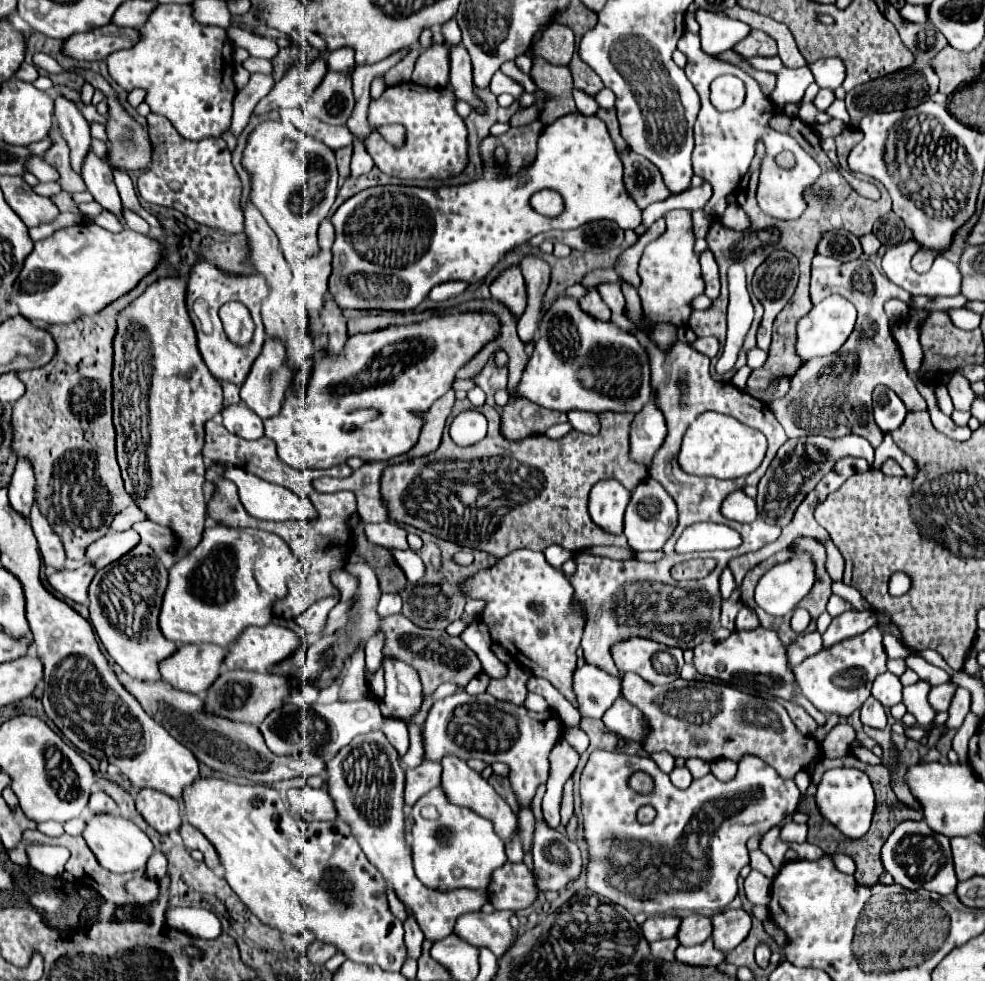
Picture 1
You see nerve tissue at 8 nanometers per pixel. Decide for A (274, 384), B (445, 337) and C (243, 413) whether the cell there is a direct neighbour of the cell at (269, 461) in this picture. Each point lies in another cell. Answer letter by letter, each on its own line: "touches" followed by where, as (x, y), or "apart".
A: apart
B: touches (276, 450)
C: touches (235, 434)

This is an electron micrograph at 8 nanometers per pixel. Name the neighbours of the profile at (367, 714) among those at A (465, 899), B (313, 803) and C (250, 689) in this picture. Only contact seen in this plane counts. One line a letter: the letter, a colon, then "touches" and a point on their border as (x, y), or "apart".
A: touches (370, 731)
B: apart
C: touches (272, 709)

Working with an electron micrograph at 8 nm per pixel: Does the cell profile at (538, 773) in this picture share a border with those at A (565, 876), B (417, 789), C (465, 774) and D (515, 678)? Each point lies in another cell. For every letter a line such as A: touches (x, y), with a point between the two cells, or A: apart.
A: touches (533, 830)
B: touches (432, 761)
C: touches (455, 757)
D: touches (503, 700)

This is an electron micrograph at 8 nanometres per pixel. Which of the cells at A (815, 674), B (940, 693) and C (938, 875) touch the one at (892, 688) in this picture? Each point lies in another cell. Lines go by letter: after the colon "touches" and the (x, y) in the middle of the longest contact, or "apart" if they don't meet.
A: touches (873, 681)
B: apart
C: apart

